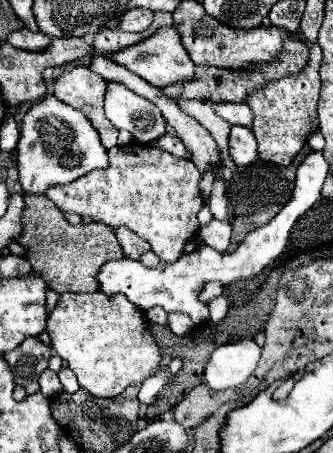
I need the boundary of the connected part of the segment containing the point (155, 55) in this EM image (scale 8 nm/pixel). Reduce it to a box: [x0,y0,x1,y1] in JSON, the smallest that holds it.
[112,26,194,88]

